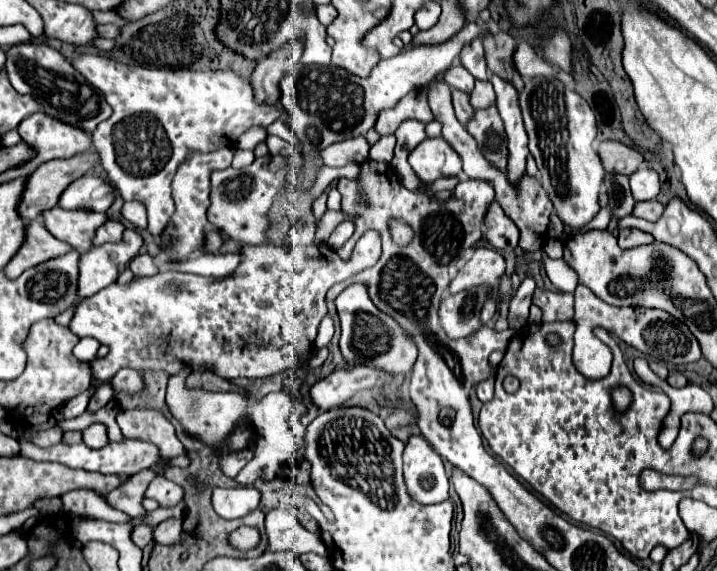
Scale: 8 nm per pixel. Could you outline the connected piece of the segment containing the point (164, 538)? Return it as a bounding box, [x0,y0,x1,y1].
[153,519,182,546]

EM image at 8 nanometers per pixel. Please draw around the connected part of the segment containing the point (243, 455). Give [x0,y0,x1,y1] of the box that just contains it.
[223,451,251,477]

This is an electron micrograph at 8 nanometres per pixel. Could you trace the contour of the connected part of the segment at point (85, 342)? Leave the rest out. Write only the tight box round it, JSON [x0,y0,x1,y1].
[73,337,99,361]

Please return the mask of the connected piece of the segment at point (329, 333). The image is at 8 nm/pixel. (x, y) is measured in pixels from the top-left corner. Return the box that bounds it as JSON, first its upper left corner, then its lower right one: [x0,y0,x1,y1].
[315,315,333,349]

